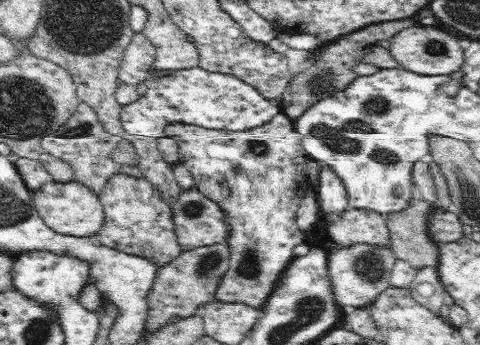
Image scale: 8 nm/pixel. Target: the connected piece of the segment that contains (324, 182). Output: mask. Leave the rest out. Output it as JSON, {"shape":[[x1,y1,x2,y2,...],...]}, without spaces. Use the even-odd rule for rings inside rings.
{"shape":[[325,166,320,172,320,178,316,185,318,190,319,208,331,218,342,215,348,210,348,198,340,176,336,175,329,166]]}

